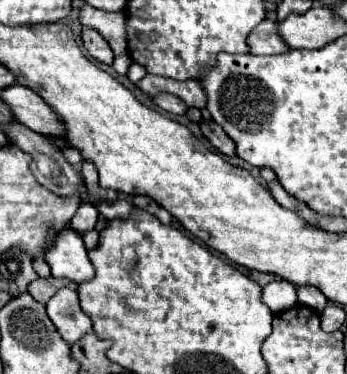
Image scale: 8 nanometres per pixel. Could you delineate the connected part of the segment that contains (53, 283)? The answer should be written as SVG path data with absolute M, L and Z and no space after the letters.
M49 276L49 278L37 278L37 280L33 280L33 282L29 284L27 292L29 292L37 302L45 304L57 290L61 290L61 288L65 288L65 286L69 286L69 284L71 284L71 282L69 282L67 278L53 278L53 276Z

